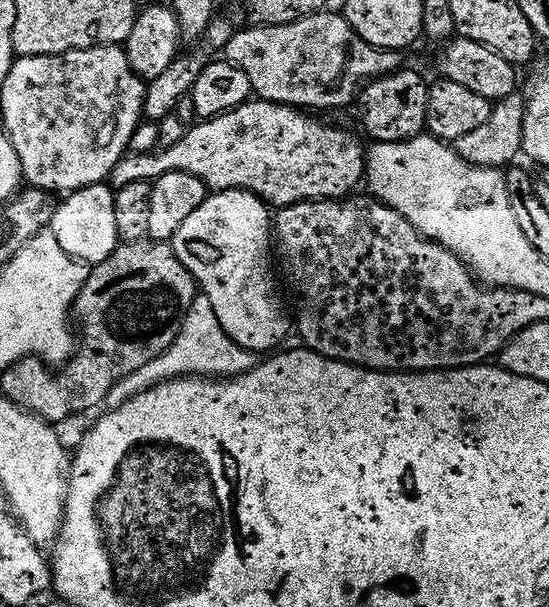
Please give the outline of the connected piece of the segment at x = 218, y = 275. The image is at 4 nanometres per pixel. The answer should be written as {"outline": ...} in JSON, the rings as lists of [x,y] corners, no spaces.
{"outline":[[[220,190],[211,193],[180,224],[174,233],[174,254],[188,268],[201,293],[212,300],[216,320],[224,332],[245,350],[273,351],[292,330],[292,322],[282,311],[274,287],[272,266],[272,214],[267,203],[248,190]]]}

